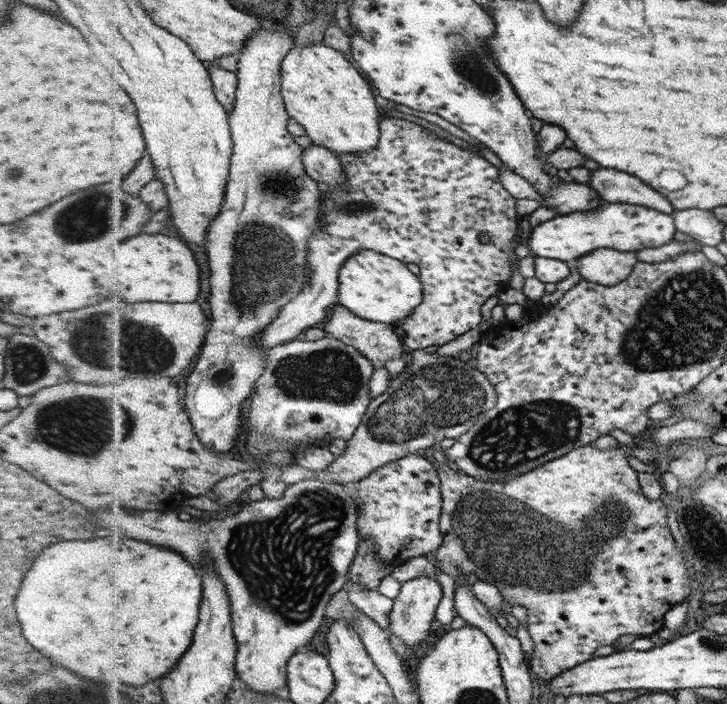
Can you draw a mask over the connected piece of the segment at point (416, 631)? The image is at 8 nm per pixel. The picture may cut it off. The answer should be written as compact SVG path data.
M430 575L403 582L398 596L393 600L393 607L389 613L389 634L395 634L401 638L406 648L410 646L414 650L418 649L430 634L432 622L435 619L434 614L442 597L443 586Z

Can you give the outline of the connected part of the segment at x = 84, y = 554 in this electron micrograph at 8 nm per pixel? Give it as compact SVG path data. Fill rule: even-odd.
M126 535L126 538L98 538L86 542L74 540L74 542L56 542L47 546L24 575L14 606L24 638L44 656L52 658L54 662L76 672L82 678L90 678L100 683L124 683L138 688L146 686L149 682L162 682L162 678L171 674L182 657L193 648L196 629L200 625L203 600L205 600L205 580L202 578L202 572L184 554L164 546L152 546L149 542Z

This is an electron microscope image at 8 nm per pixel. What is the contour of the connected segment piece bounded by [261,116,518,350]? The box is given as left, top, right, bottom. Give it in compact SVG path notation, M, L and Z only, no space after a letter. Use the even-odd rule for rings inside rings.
M390 116L382 119L376 147L363 154L347 152L341 159L349 183L343 188L325 187L323 191L325 226L310 239L311 274L307 286L298 298L281 310L276 322L265 328L261 334L262 347L266 350L277 348L292 343L308 328L322 327L340 302L342 268L359 250L381 252L406 264L412 262L420 269L423 302L409 318L398 324L409 349L442 347L472 330L472 326L478 326L482 322L480 306L498 290L504 290L512 276L512 244L518 232L516 198L502 188L498 168L416 123ZM480 234L494 234L494 244L480 244Z

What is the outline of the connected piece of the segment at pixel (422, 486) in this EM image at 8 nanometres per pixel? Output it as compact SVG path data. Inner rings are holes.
M406 455L377 468L358 482L357 498L361 507L358 532L373 542L381 559L392 568L440 548L444 533L438 524L443 508L441 480L437 468L424 456Z

